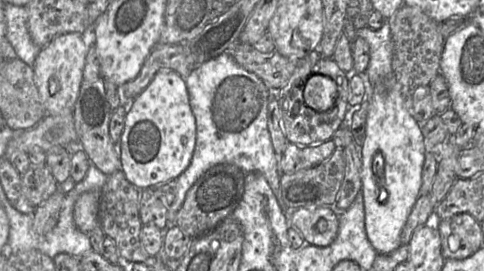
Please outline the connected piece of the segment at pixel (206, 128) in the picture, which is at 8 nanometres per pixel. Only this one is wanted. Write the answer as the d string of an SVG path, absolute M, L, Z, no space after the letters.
M228 49L219 56L196 67L186 78L189 102L196 120L196 144L188 167L177 178L177 194L174 202L168 207L167 224L161 229L163 238L166 232L176 226L176 215L182 207L187 192L195 182L212 166L228 163L239 167L244 173L260 172L267 180L278 204L285 212L287 219L292 211L286 209L280 190L279 157L275 154L268 129L268 104L272 90L256 74L240 66Z

